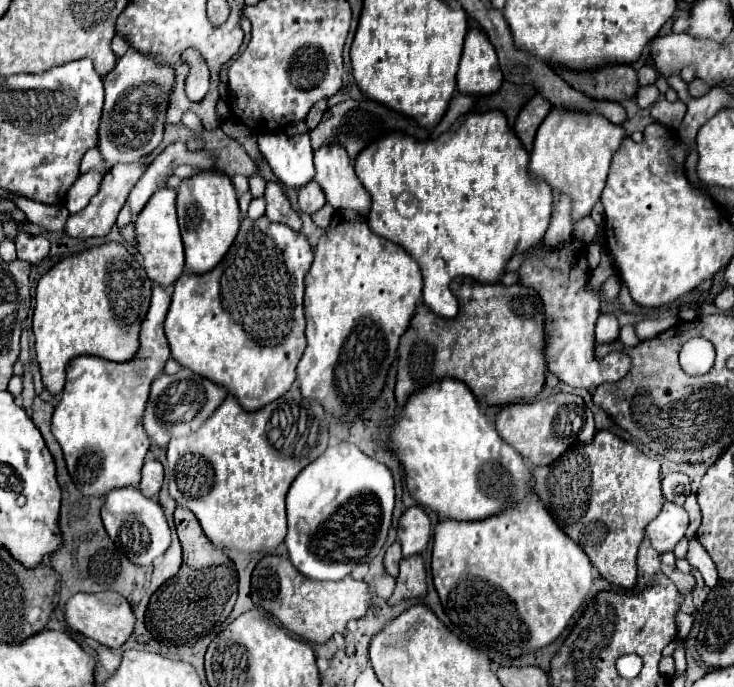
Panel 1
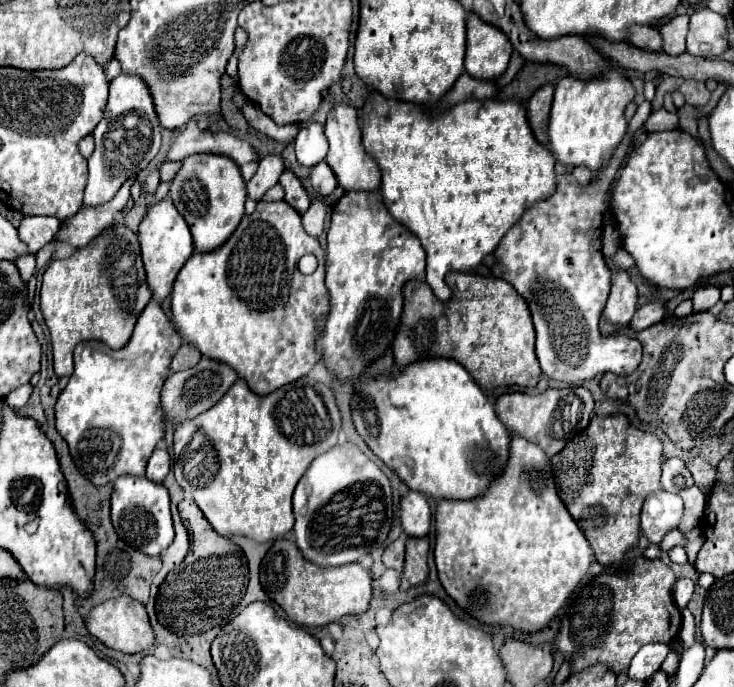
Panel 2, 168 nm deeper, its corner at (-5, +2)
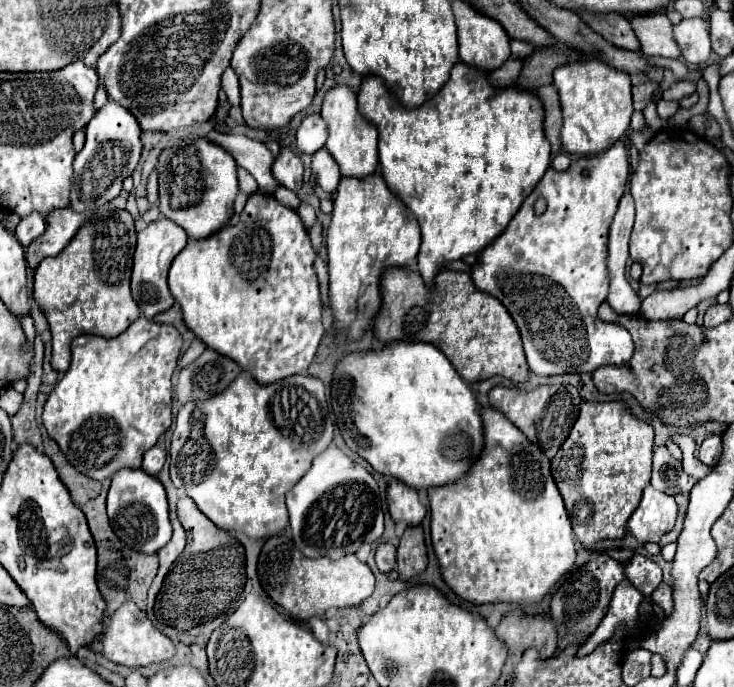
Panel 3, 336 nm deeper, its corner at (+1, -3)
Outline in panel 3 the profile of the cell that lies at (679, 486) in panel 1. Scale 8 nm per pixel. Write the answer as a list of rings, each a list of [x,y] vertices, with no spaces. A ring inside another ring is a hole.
[[[655,447],[651,485],[669,495],[689,495],[695,481],[683,473],[681,463],[669,455],[667,447]]]

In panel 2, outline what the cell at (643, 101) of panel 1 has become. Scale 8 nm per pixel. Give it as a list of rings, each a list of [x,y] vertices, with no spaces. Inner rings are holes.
[[[643,102],[629,120],[627,136],[613,150],[607,166],[587,186],[579,186],[571,174],[557,176],[555,192],[527,208],[495,250],[497,262],[491,274],[509,282],[527,302],[537,332],[537,360],[549,378],[581,384],[605,372],[631,374],[641,364],[639,340],[623,334],[603,336],[599,332],[599,316],[611,286],[611,270],[601,254],[601,224],[609,208],[609,192],[627,158],[631,138],[649,114],[651,104]]]

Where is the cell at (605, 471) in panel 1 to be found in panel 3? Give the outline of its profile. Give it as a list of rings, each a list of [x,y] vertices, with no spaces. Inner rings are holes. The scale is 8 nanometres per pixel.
[[[623,401],[583,403],[567,441],[551,459],[551,473],[565,501],[577,541],[593,549],[603,539],[623,539],[627,521],[651,477],[653,427],[637,421]]]

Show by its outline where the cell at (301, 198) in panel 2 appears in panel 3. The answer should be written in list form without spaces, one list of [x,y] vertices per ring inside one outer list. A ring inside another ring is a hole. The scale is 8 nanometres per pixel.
[[[281,147],[279,157],[273,163],[273,177],[279,181],[279,185],[299,191],[303,183],[303,163],[301,159],[287,147]]]

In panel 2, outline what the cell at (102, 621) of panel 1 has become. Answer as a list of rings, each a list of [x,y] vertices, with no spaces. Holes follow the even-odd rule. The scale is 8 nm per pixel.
[[[119,596],[111,602],[105,602],[97,608],[93,608],[89,612],[89,618],[87,618],[85,624],[87,624],[87,630],[97,640],[101,640],[107,648],[119,650],[123,654],[143,652],[145,648],[153,646],[153,642],[155,642],[155,634],[153,634],[153,628],[149,624],[149,616],[147,616],[145,606],[139,600],[131,598],[131,596]]]

